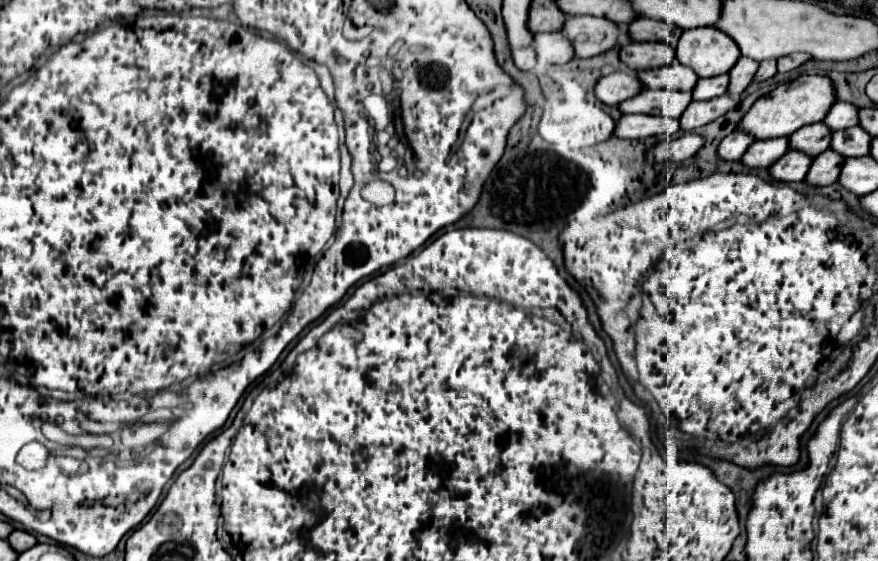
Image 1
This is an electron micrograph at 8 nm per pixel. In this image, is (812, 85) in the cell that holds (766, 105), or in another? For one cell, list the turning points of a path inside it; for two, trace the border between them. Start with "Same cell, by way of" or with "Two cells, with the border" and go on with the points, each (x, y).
Same cell, by way of (789, 100)

